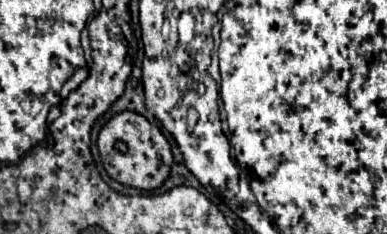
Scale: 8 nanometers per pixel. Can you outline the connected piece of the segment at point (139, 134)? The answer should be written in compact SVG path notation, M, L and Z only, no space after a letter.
M126 110L126 112L114 114L100 130L98 150L106 172L110 174L110 178L114 178L120 184L128 184L140 190L154 190L170 174L172 152L170 152L168 140L158 130L158 126L150 124L138 112Z

